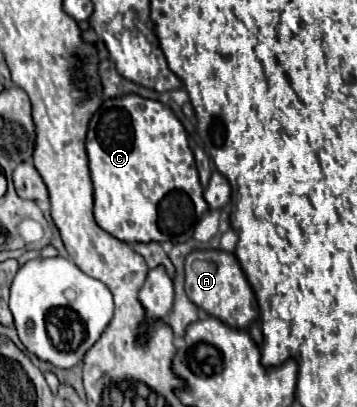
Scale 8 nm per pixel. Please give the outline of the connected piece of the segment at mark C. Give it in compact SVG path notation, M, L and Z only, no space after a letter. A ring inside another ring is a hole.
M128 94L108 98L88 124L86 152L94 182L94 218L102 230L124 242L184 242L190 228L208 210L194 164L194 154L188 148L188 138L182 122L174 112L158 100Z

